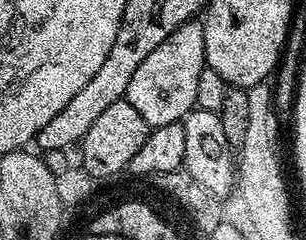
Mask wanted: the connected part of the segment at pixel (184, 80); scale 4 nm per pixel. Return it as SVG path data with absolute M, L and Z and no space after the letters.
M199 21L182 23L173 34L165 37L145 61L141 61L141 66L135 70L132 79L129 81L129 89L125 96L129 105L145 117L148 128L154 129L161 125L173 125L182 121L190 111L196 110L195 102L197 101L197 77L201 77L207 58L205 57L205 33L203 24Z

